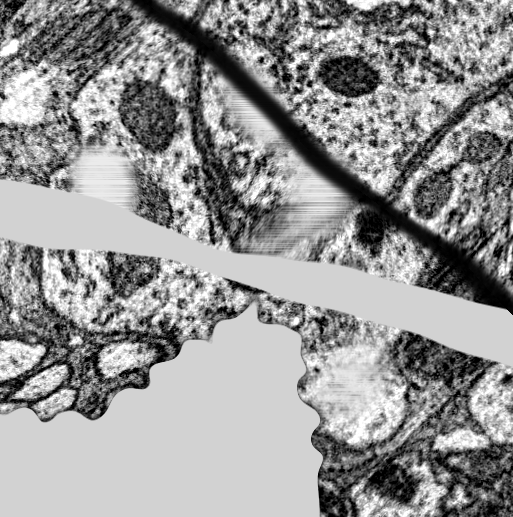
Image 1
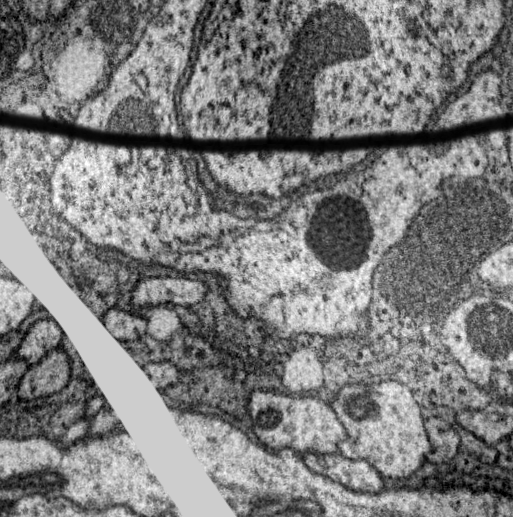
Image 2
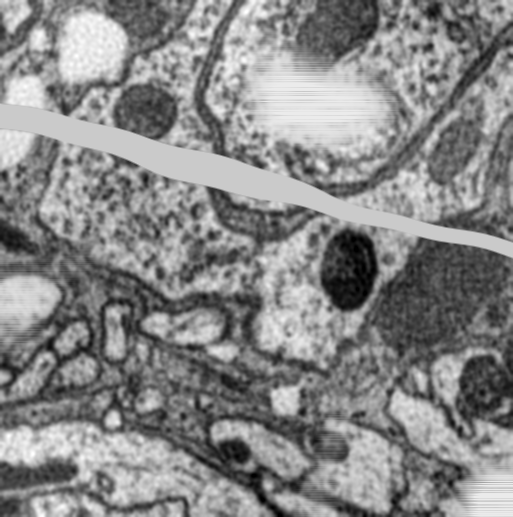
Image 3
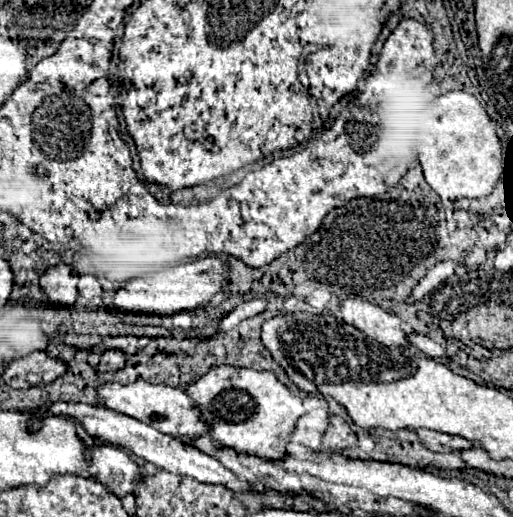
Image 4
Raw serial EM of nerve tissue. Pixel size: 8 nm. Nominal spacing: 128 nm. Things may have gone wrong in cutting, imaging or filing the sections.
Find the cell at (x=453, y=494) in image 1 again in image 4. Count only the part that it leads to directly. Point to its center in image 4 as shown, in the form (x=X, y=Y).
(x=340, y=436)

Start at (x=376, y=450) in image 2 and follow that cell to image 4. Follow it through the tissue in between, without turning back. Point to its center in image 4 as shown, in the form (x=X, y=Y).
(x=251, y=412)

